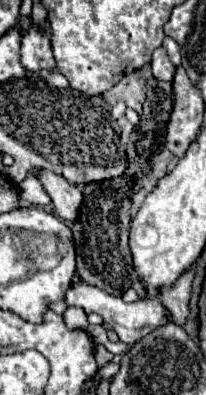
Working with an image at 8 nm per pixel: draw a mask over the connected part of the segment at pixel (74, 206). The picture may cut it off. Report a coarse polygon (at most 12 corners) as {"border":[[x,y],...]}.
{"border":[[38,171],[38,179],[64,221],[74,223],[82,191],[64,177]]}

